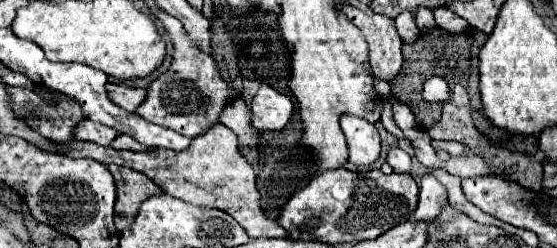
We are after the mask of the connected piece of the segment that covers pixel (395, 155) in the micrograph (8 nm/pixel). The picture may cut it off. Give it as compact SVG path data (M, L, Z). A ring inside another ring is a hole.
M391 147L389 153L387 153L387 163L391 165L393 171L397 173L405 173L405 171L411 171L411 157L399 149L399 147Z

